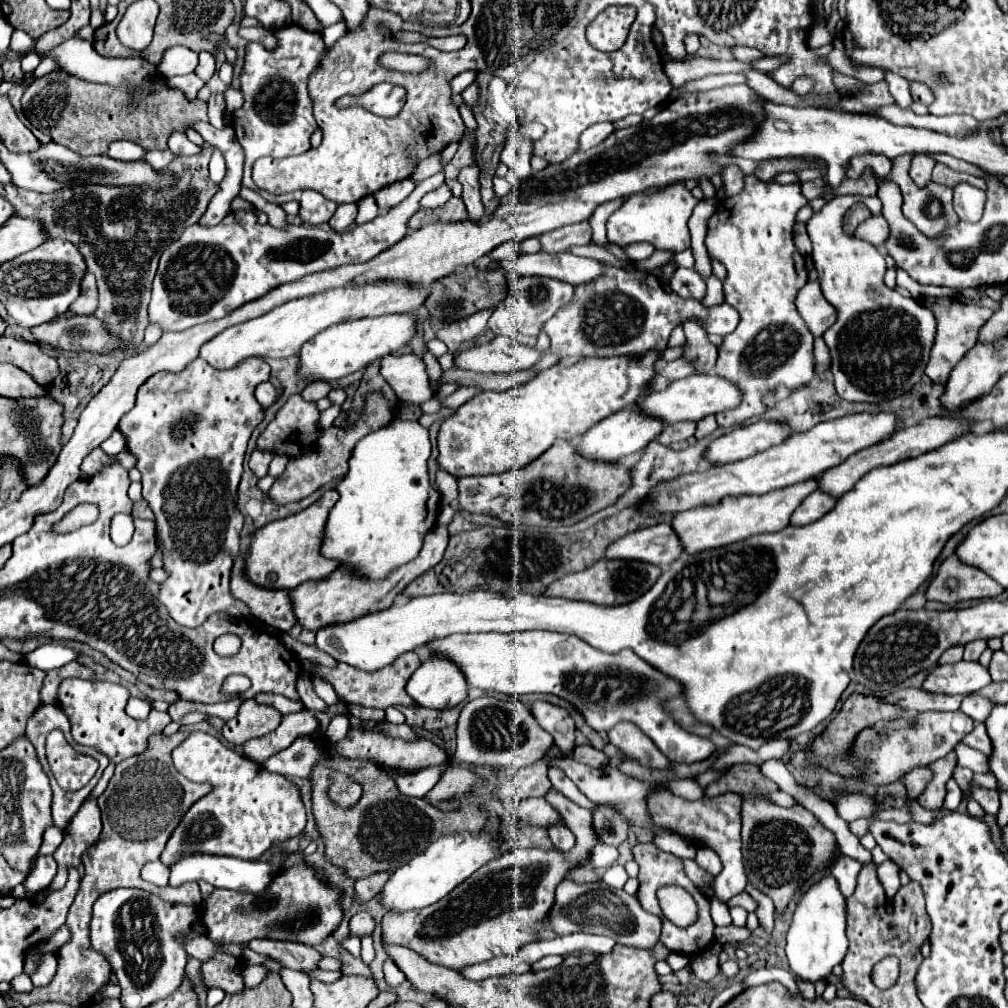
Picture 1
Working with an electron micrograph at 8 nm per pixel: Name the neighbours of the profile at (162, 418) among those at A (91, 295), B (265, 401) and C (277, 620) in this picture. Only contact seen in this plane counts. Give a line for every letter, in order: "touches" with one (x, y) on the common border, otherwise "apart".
A: apart
B: touches (255, 396)
C: touches (232, 591)

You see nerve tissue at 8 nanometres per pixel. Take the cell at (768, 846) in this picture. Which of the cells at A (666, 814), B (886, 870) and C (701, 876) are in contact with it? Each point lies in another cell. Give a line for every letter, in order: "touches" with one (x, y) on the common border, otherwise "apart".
A: touches (740, 835)
B: apart
C: apart

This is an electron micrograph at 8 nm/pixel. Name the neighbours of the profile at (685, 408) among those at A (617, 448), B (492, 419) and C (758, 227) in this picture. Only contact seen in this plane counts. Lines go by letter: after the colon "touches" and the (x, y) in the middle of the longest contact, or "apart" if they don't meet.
A: touches (651, 416)
B: touches (642, 398)
C: touches (733, 383)

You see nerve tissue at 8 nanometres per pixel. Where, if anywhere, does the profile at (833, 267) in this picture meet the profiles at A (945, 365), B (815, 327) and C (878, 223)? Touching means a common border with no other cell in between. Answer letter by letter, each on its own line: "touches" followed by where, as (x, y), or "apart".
A: touches (934, 335)
B: touches (829, 303)
C: touches (867, 241)

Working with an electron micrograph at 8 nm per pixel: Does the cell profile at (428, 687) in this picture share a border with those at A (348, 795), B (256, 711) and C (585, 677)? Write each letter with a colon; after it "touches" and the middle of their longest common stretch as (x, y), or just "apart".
A: apart
B: apart
C: touches (453, 661)

